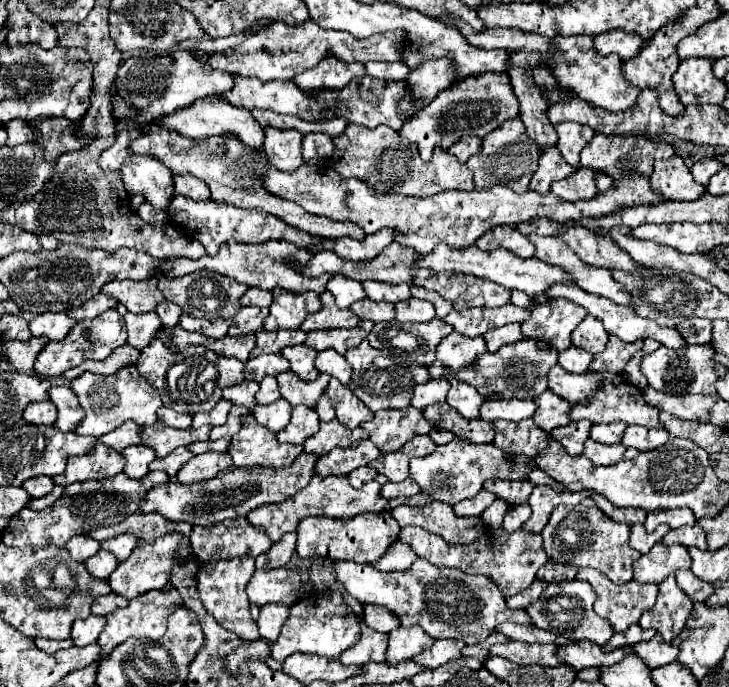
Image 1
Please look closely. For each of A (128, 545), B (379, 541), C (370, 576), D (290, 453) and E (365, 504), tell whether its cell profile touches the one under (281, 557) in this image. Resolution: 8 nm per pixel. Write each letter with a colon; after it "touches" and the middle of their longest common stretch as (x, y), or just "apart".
A: apart
B: touches (295, 543)
C: apart
D: apart
E: touches (283, 535)

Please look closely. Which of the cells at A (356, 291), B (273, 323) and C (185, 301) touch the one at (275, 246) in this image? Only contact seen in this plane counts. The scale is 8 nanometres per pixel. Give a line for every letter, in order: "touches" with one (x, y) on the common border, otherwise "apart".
A: touches (327, 282)
B: touches (294, 291)
C: touches (208, 270)

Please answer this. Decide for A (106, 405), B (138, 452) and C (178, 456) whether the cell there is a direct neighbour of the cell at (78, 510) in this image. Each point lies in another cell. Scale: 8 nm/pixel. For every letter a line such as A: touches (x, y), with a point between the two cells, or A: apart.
A: apart
B: touches (134, 477)
C: touches (163, 471)

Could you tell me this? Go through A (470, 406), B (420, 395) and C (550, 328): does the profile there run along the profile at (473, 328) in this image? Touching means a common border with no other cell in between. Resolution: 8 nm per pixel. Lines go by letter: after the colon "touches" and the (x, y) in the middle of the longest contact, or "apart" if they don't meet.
A: apart
B: apart
C: touches (528, 317)

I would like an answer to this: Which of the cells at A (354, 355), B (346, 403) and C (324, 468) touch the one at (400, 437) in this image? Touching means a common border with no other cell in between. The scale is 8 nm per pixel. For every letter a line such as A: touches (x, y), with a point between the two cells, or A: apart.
A: touches (392, 408)
B: touches (367, 421)
C: touches (375, 445)

